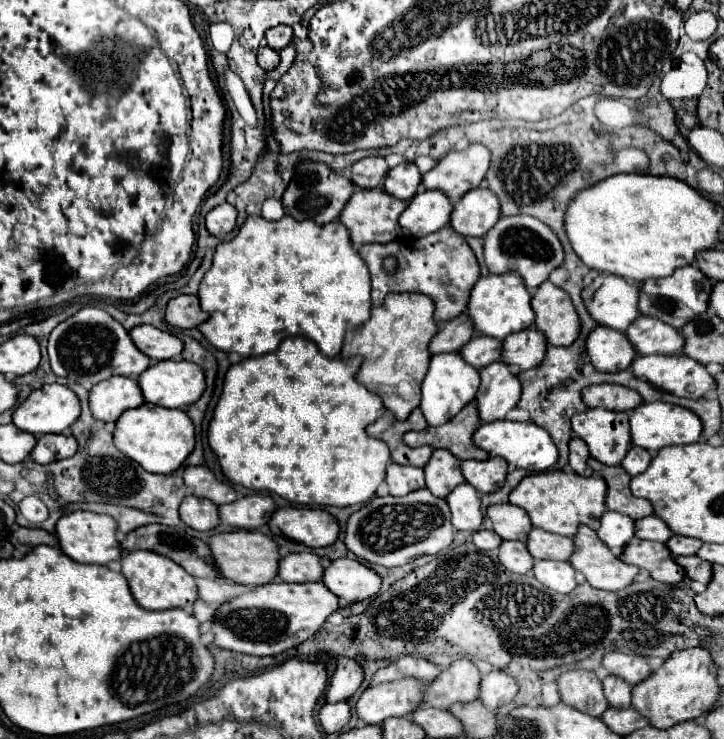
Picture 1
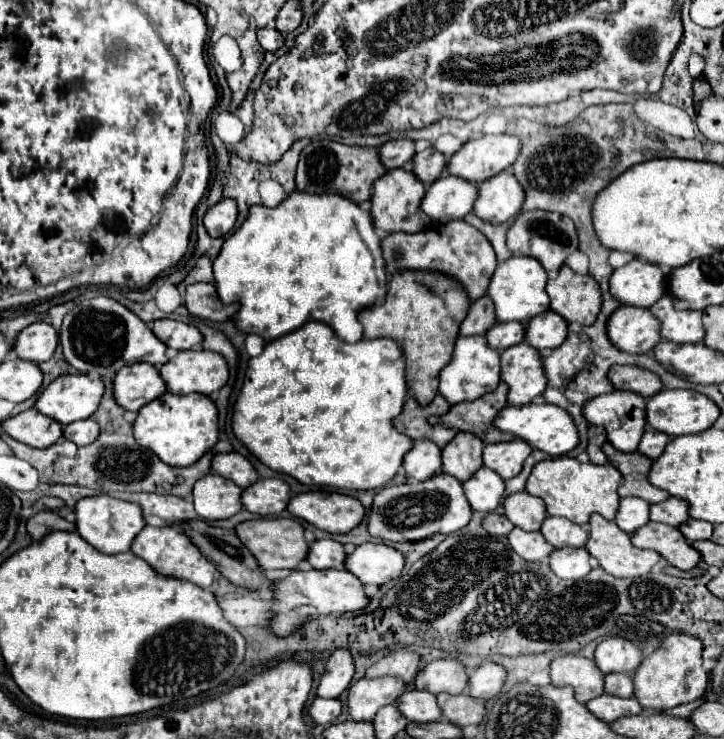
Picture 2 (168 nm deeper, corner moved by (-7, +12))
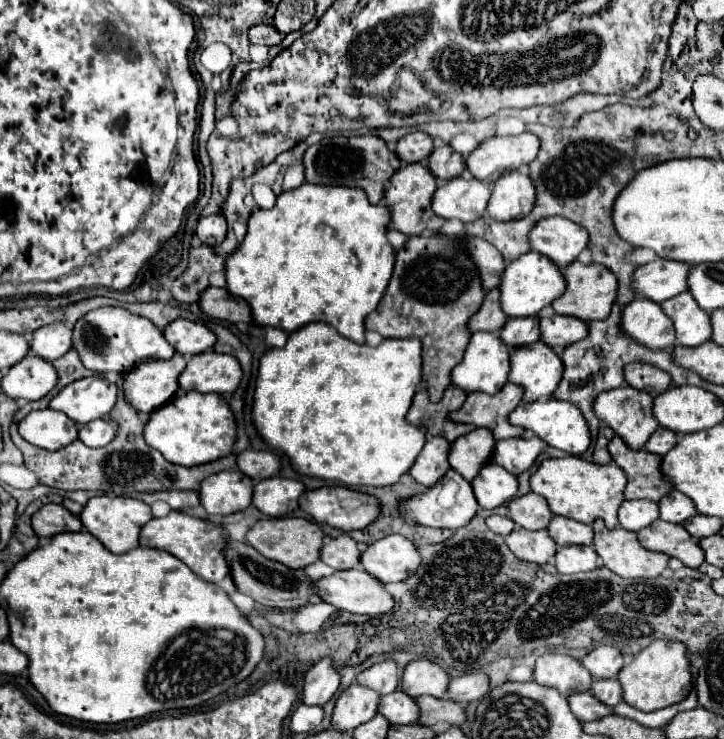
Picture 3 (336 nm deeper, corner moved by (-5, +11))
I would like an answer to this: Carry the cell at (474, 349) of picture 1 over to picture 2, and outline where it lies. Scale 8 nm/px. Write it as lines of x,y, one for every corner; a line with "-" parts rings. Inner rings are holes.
494,324
488,332
486,332
486,340
492,348
496,350
506,350
518,342
524,340
524,334
526,334
526,326
524,324

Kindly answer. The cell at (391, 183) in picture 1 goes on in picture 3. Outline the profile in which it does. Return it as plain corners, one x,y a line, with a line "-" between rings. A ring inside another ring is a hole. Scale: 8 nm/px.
440,145
440,147
436,147
430,153
430,157
428,157
428,169
432,171
432,175
436,179
448,181
448,179
458,177
464,171
464,159
456,151
452,155
452,147

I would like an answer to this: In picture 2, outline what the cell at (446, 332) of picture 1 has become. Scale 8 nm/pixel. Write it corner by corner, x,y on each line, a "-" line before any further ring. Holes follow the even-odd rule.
490,296
478,298
472,302
466,320
460,326
462,336
474,336
474,334
486,334
494,326
494,302

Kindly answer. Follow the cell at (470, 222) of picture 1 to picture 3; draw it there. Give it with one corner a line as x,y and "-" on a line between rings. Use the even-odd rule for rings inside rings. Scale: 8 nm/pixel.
518,171
504,173
492,185
488,215
496,221
512,221
528,215
536,199
536,189
528,175

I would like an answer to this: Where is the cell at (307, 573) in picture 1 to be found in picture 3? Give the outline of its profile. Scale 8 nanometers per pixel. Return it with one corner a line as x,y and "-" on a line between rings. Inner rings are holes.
342,533
336,539
328,539
320,549
320,561
324,561
336,571
358,567
358,557
358,543
348,533

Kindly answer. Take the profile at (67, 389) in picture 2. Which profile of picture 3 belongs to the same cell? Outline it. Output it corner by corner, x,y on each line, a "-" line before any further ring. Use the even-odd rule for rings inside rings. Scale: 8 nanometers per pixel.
90,375
66,385
52,401
50,409
66,413
76,423
102,419
116,403
116,385
102,375

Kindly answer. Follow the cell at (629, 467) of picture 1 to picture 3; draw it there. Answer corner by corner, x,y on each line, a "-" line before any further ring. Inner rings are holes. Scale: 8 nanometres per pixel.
658,427
652,437
648,439
648,443
644,445
644,449
648,453
654,453
654,455
666,455
674,445
676,445
676,433
664,429
664,427

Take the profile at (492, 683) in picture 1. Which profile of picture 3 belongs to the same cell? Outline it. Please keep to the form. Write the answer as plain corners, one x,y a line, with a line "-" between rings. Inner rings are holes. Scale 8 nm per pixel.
474,671
452,679
448,687
448,697
456,703
466,705
470,701
482,699
484,693
488,691
490,691
490,677
484,671

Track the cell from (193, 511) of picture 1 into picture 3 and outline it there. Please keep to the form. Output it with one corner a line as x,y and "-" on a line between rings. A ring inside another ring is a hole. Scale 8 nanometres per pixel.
222,471
200,485
200,503
208,515
232,515
244,511
252,499
252,481
240,471

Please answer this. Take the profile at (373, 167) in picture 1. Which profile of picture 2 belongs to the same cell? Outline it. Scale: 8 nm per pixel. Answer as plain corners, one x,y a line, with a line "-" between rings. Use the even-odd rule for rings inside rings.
390,140
380,148
380,160
382,164
392,170
392,168
402,168
406,162
414,158
414,142
412,140

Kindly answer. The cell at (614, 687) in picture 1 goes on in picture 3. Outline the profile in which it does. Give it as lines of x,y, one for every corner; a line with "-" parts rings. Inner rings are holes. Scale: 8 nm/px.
596,679
592,683
592,695
608,707
616,707
622,701
622,685
618,679

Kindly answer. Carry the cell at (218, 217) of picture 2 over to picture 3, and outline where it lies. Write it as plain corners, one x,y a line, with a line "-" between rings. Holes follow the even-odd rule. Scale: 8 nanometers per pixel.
216,213
216,215
202,217
202,219
198,221
198,227
196,227
196,237
198,237
204,245
216,247
216,245
220,245
220,243
224,241
226,231
228,231
226,217
224,217
222,213

